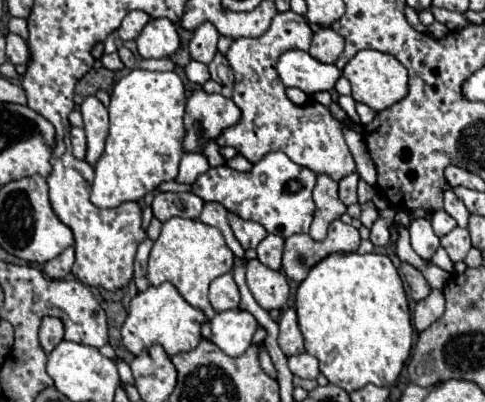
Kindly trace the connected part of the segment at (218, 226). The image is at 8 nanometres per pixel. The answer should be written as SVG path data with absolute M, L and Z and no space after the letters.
M204 203L204 209L198 219L184 219L184 217L168 219L162 225L160 237L154 241L154 247L152 247L150 259L148 259L148 281L152 285L170 281L178 289L178 293L192 307L198 307L208 319L212 319L216 315L216 311L212 309L212 305L208 301L210 281L220 277L222 273L228 273L234 267L234 255L238 259L244 259L244 249L236 241L226 217L228 217L228 211L220 203Z

